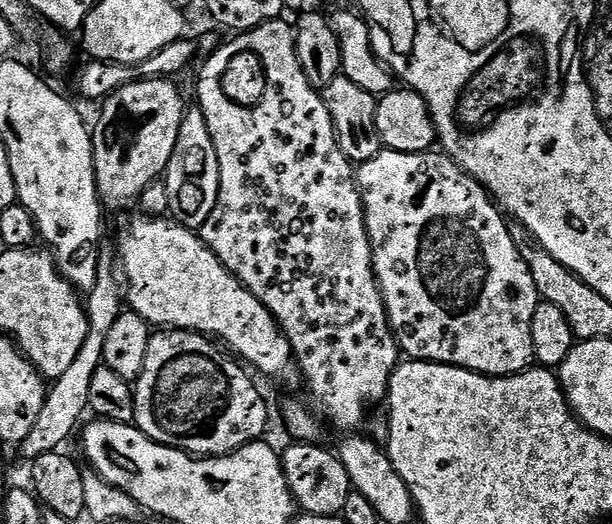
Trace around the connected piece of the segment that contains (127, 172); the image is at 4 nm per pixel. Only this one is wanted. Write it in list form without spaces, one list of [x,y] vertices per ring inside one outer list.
[[[157,78],[154,80],[132,80],[126,86],[122,86],[117,92],[112,92],[107,98],[99,105],[100,117],[96,120],[96,128],[91,129],[92,133],[92,157],[94,158],[94,170],[96,171],[96,190],[100,194],[100,198],[105,209],[108,208],[128,208],[139,201],[140,195],[146,190],[148,184],[163,177],[166,166],[170,162],[170,154],[174,152],[174,142],[178,138],[178,130],[181,126],[181,119],[184,117],[186,111],[186,103],[176,93],[176,88],[172,85],[173,81],[168,78]]]

